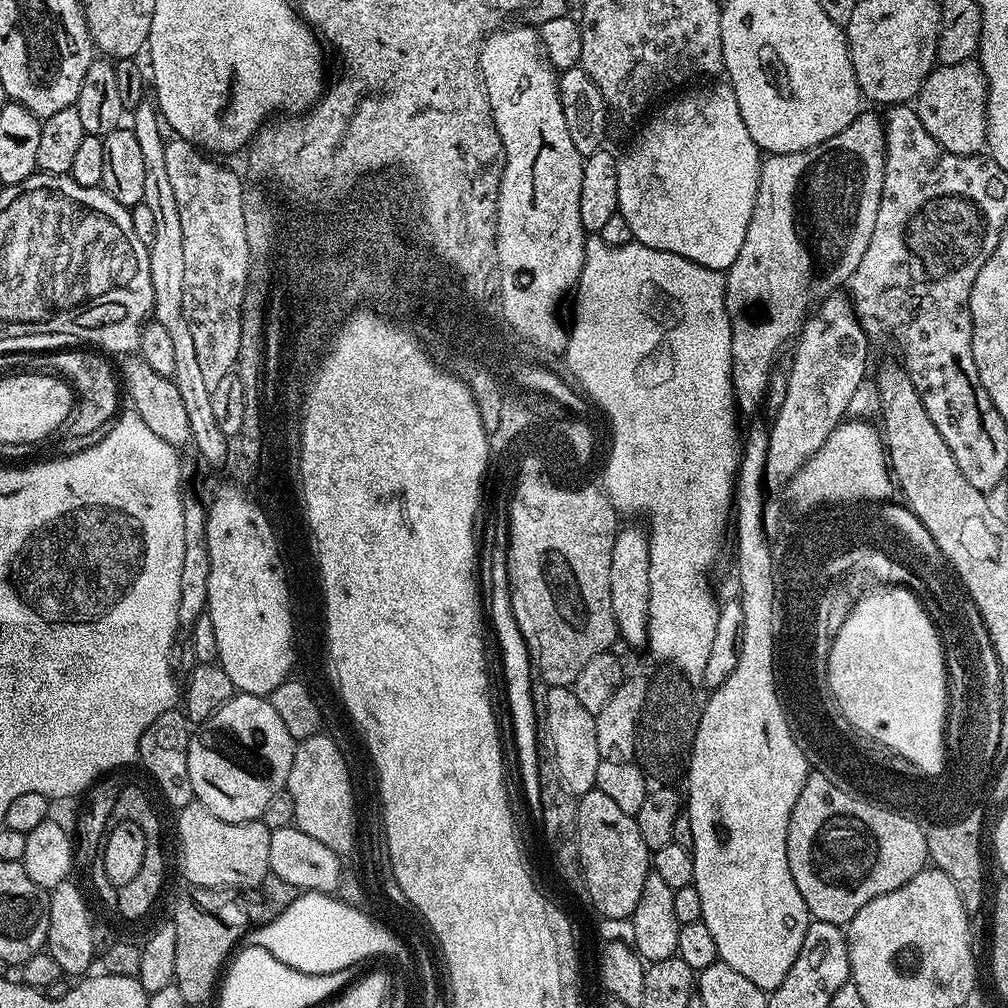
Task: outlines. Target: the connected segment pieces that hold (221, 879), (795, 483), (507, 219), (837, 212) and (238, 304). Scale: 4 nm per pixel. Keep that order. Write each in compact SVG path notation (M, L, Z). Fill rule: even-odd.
M199 802L188 804L175 813L176 836L180 839L180 868L197 888L256 890L270 873L270 834L263 819L246 822L226 822Z
M848 418L841 422L823 442L821 448L805 461L804 465L793 474L786 487L786 493L800 508L822 506L852 506L855 500L863 502L884 502L893 495L894 481L888 467L888 457L881 433L875 423L864 418Z
M516 22L511 26L501 26L484 37L479 49L480 81L484 83L484 92L490 102L490 110L494 118L494 126L502 138L504 147L504 173L500 183L500 193L496 199L496 267L498 269L498 299L502 301L505 312L502 315L505 321L512 323L512 328L524 340L537 344L544 352L563 353L568 344L568 332L560 325L560 303L564 295L571 293L580 282L582 266L584 265L584 241L586 233L582 226L582 213L578 210L578 198L582 195L582 166L584 157L578 154L570 134L566 130L566 117L562 114L562 102L558 94L558 72L548 61L544 53L544 44L540 40L540 33L535 27L524 22Z
M868 110L842 130L842 134L834 134L826 142L801 152L777 152L763 157L760 166L758 194L754 202L754 214L750 214L750 226L746 226L746 239L742 242L742 250L738 250L738 258L728 267L724 282L724 306L727 323L732 325L732 394L737 409L752 412L764 403L764 391L768 389L771 368L779 354L786 348L787 340L797 335L808 319L810 313L829 296L851 281L858 270L858 262L862 262L862 254L866 254L866 246L870 246L870 234L874 234L874 222L878 219L878 206L882 202L882 182L884 181L884 122L883 119Z
M169 139L166 143L166 171L170 187L174 190L174 202L178 202L178 218L182 222L182 246L186 261L186 286L182 294L182 310L186 326L194 342L194 351L202 379L214 389L222 378L235 369L241 341L244 296L250 287L252 271L252 247L248 241L249 209L246 205L246 184L236 172L215 164L211 155L205 154L189 140Z

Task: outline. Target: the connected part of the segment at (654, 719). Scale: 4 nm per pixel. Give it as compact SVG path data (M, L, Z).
M679 670L657 671L655 675L649 679L644 709L638 717L635 763L653 781L676 782L672 780L685 775L698 730L700 708L698 700L696 704L697 689Z

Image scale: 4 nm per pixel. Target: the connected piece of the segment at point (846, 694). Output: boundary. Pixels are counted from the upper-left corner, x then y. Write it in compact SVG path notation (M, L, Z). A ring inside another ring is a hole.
M876 586L873 587L865 596L853 606L852 612L842 622L842 626L837 629L832 638L832 644L829 646L828 656L828 676L832 682L834 694L840 696L842 711L848 712L851 720L856 720L859 728L871 732L873 736L885 743L902 751L906 758L917 759L927 763L940 743L940 724L943 715L944 693L941 692L940 679L938 678L938 666L944 660L944 651L940 645L940 636L932 625L932 619L929 616L929 609L925 608L919 595L909 587L903 586Z

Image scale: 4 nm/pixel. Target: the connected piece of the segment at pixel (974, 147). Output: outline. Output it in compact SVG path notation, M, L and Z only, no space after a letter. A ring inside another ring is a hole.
M979 59L953 64L937 63L932 73L922 82L914 107L926 134L934 138L950 154L979 156L988 142L988 83Z

